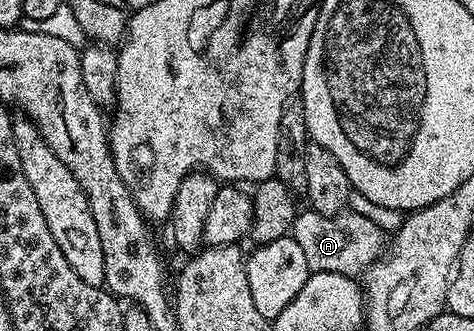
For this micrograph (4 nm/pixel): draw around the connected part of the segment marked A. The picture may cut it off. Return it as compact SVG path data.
M311 209L303 210L297 214L291 234L302 246L311 272L342 273L352 278L363 274L385 252L388 241L386 233L378 229L374 221L351 209L342 210L334 216L318 214Z

